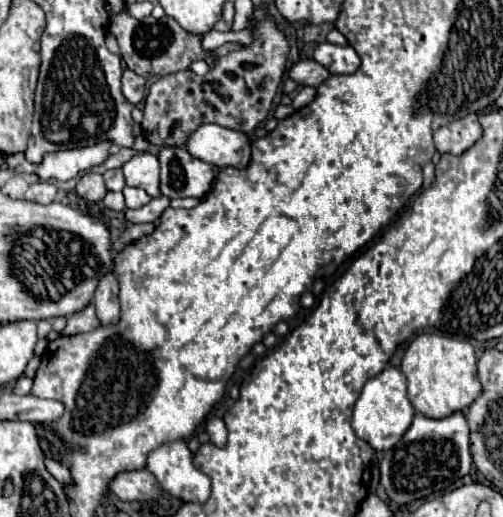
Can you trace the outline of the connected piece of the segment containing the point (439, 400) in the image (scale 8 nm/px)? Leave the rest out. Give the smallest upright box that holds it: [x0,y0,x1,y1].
[402,333,482,419]

